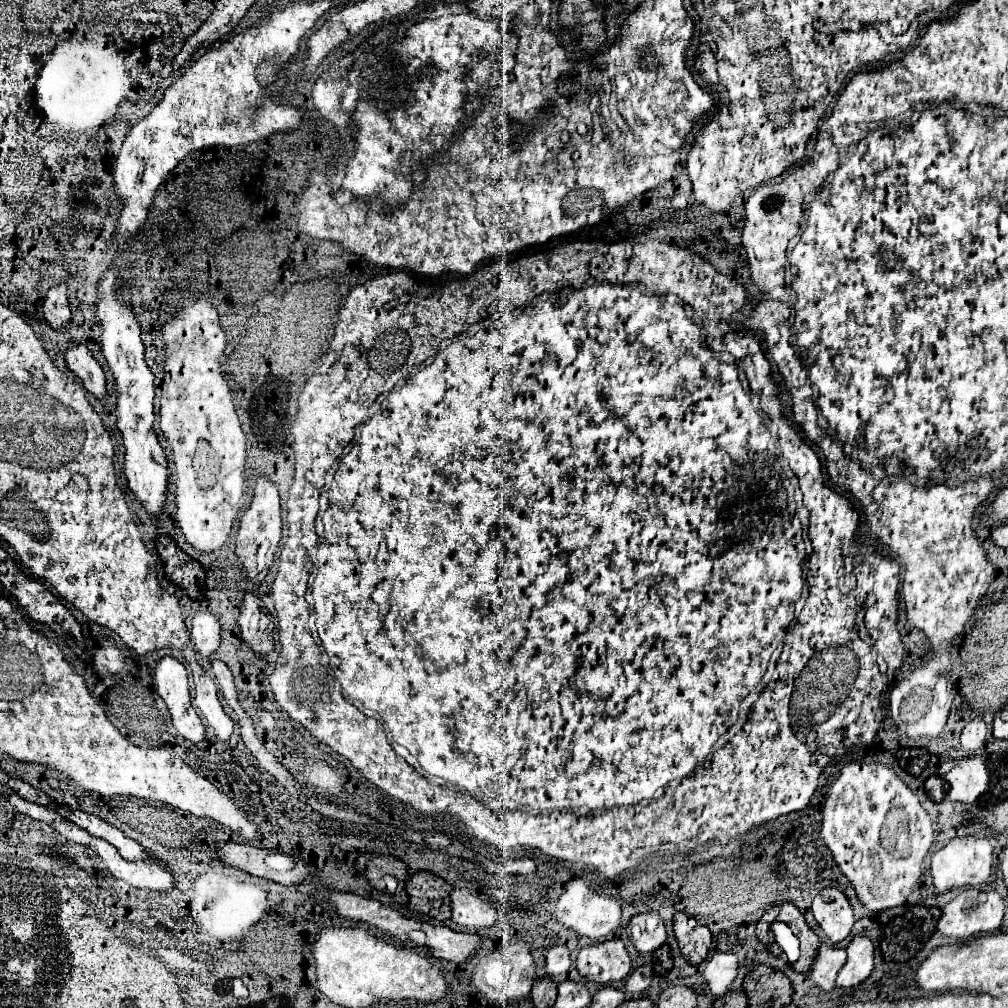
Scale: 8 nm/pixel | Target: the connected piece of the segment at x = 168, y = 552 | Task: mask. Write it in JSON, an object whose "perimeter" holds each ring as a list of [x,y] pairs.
{"perimeter":[[[160,534],[156,538],[156,548],[160,558],[166,564],[166,578],[174,584],[182,586],[192,600],[198,600],[202,596],[202,588],[206,584],[206,570],[198,560],[192,560],[172,536]]]}

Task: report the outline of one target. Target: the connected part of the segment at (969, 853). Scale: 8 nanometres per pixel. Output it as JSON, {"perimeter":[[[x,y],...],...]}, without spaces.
{"perimeter":[[[976,836],[952,838],[942,850],[934,852],[930,862],[930,872],[938,892],[946,892],[950,888],[984,884],[990,876],[990,870],[992,870],[992,846],[986,838],[976,838]]]}

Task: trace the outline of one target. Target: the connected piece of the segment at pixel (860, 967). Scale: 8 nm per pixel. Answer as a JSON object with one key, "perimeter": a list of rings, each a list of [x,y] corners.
{"perimeter":[[[854,936],[846,948],[846,964],[840,968],[836,986],[838,988],[850,988],[866,980],[874,968],[874,944],[868,936]]]}

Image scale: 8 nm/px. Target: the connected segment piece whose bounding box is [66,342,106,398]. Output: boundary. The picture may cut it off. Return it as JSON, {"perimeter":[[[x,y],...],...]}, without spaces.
{"perimeter":[[[72,342],[66,350],[68,368],[84,382],[86,390],[96,398],[102,398],[106,392],[106,378],[100,364],[94,360],[90,350],[84,344]]]}

